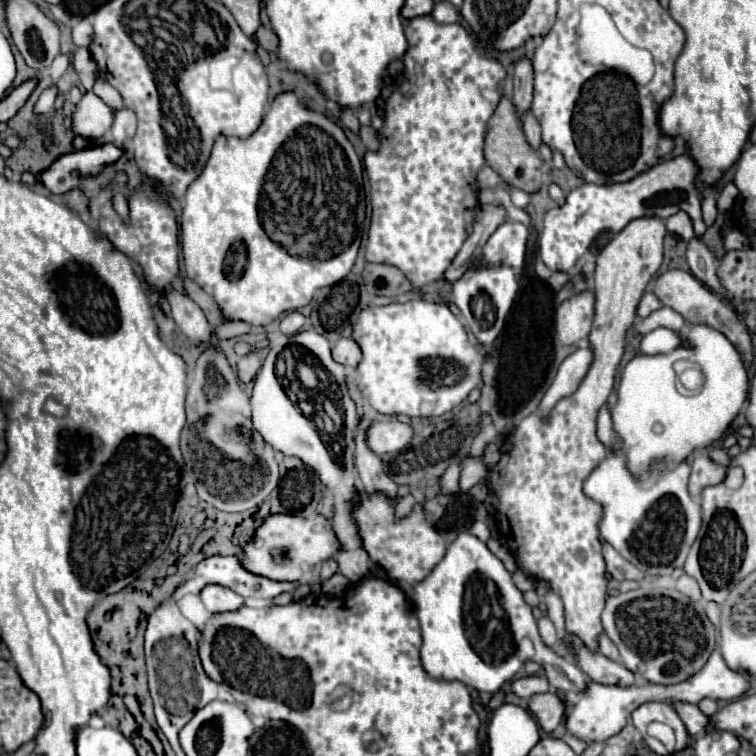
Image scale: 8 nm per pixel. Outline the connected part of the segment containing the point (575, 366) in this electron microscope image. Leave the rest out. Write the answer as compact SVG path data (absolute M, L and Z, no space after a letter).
M579 348L579 350L575 350L571 356L567 356L563 360L553 384L549 386L549 390L545 392L545 396L541 400L541 406L539 406L541 418L549 418L553 406L561 398L571 396L577 390L579 382L587 374L587 368L589 368L591 360L593 360L593 354L591 354L589 348Z

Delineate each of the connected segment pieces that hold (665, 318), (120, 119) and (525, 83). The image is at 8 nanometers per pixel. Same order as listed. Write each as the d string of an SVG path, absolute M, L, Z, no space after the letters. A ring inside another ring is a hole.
M663 306L659 310L655 310L651 316L639 320L635 324L635 330L639 334L647 334L659 326L665 326L665 328L671 328L671 330L683 330L685 326L685 320L681 318L681 314L677 314L675 310L669 310L669 306Z
M121 108L115 112L115 122L113 122L113 140L121 146L127 144L137 130L137 116L129 108Z
M519 58L515 64L515 74L513 74L513 102L519 114L525 114L531 108L533 100L533 64L529 58Z

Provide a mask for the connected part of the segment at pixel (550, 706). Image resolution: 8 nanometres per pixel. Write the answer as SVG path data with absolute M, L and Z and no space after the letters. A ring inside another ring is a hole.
M555 692L535 694L533 698L529 698L529 712L539 720L539 726L545 732L553 732L559 726L567 708L569 708L569 702L557 696Z

